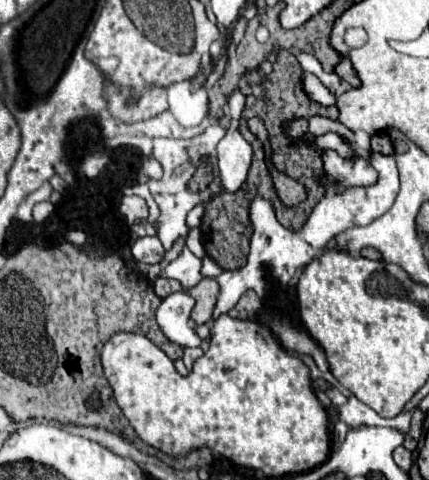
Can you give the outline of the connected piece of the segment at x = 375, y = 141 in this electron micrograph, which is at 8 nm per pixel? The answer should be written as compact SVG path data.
M376 133L376 135L372 135L372 151L382 153L382 155L390 155L390 153L394 151L394 147L392 147L392 139L390 139L388 135L384 135L384 133Z

